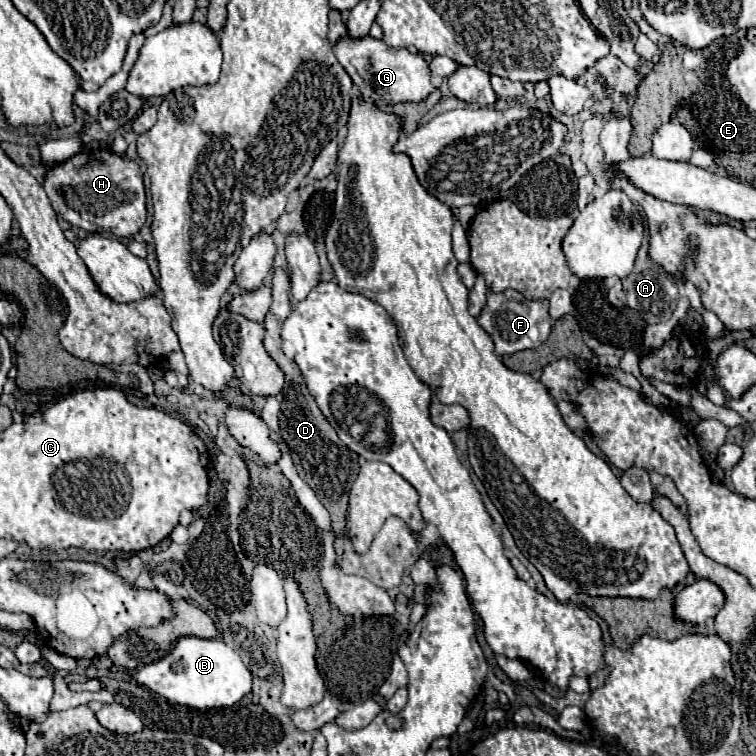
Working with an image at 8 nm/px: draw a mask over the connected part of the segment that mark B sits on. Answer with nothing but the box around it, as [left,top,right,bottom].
[137,637,251,709]

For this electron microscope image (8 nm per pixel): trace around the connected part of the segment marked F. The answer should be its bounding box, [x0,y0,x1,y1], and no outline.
[477,289,551,355]

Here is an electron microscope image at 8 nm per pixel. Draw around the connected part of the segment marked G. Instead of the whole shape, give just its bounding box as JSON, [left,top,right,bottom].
[333,33,435,107]

